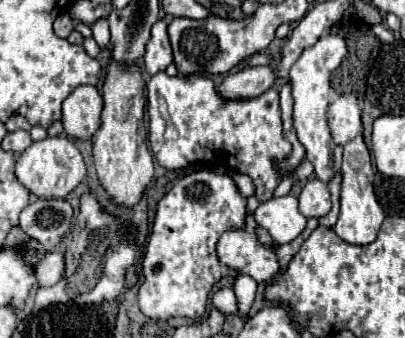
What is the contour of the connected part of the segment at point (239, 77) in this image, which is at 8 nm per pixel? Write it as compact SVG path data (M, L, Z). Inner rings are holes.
M270 65L264 67L246 67L234 73L228 73L224 81L216 87L224 101L240 101L260 97L274 85L274 71Z

